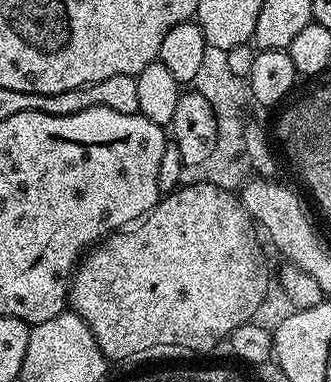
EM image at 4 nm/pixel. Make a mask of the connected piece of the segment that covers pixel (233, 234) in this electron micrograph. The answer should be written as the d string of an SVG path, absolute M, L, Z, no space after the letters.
M198 183L193 186L181 185L171 194L163 195L160 201L156 203L156 207L139 224L109 234L107 238L99 244L93 245L81 257L70 279L68 302L74 313L90 328L98 348L109 360L120 362L124 354L133 353L136 350L144 349L146 346L155 346L162 342L178 342L182 344L183 349L192 346L212 352L219 342L221 345L228 335L234 332L234 328L252 321L258 306L265 302L267 292L270 289L268 270L264 267L264 254L260 251L260 242L256 239L256 234L258 235L257 227L233 191L223 190L210 183Z

